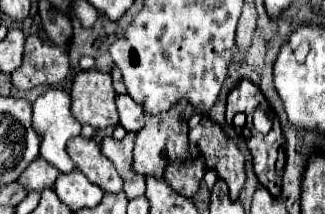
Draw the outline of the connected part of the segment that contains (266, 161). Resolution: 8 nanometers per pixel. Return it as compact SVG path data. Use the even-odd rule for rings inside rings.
M248 111L248 125L242 131L246 145L254 159L254 173L262 187L274 197L282 195L282 173L284 173L284 135L280 123L274 121L270 133L262 135L252 125L252 113Z

